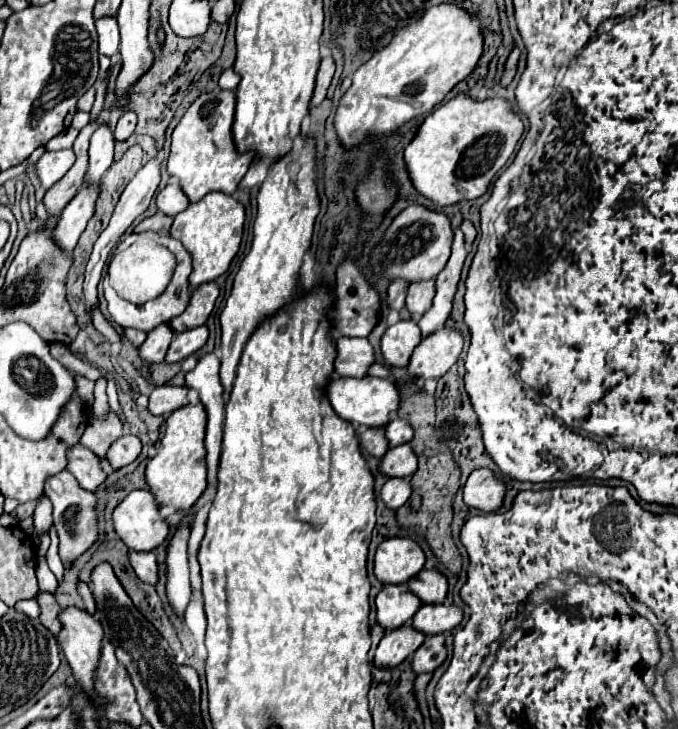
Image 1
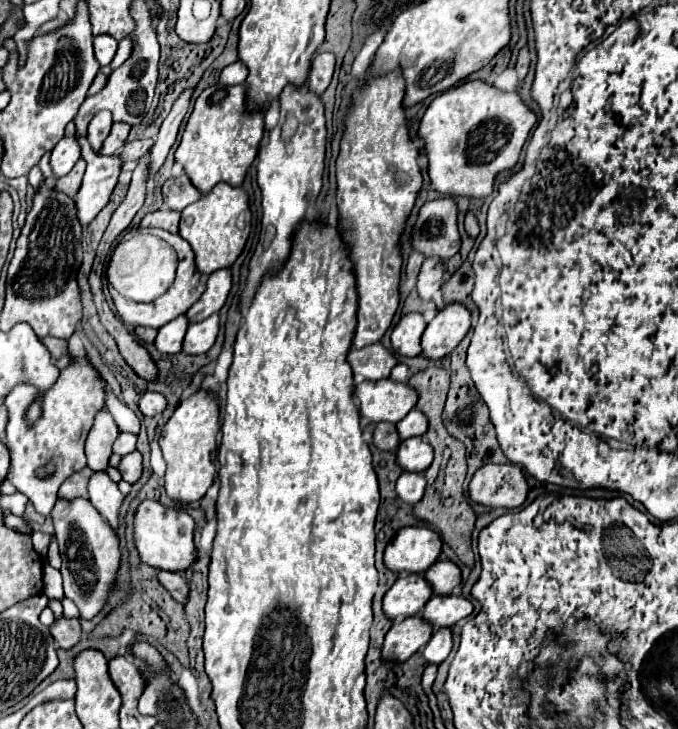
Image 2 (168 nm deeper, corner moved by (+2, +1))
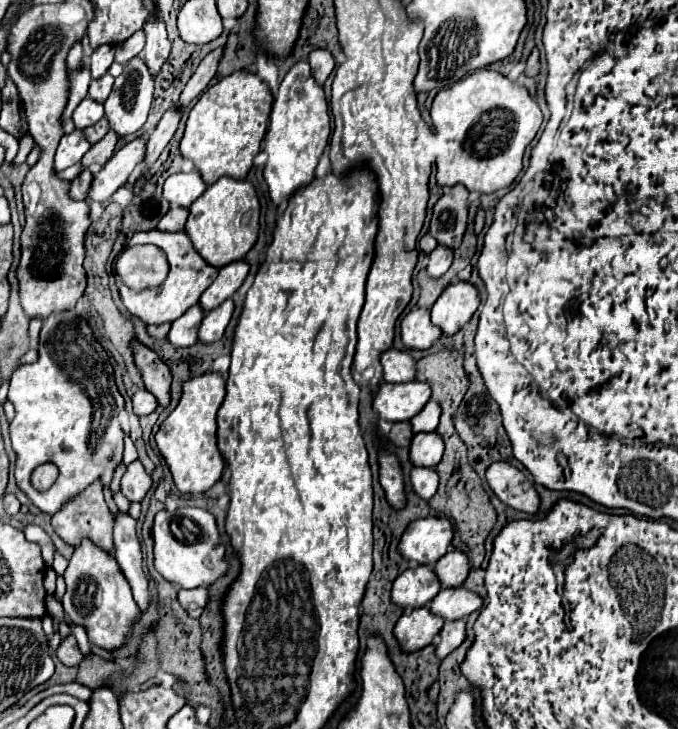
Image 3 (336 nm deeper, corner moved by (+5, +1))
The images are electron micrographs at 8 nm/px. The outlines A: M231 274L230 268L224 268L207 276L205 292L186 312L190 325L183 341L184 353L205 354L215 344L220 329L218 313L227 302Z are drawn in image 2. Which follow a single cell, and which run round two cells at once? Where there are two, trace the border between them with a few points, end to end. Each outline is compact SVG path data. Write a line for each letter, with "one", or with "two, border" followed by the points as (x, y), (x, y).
A: two, border (217, 313), (215, 312), (199, 321), (190, 323)

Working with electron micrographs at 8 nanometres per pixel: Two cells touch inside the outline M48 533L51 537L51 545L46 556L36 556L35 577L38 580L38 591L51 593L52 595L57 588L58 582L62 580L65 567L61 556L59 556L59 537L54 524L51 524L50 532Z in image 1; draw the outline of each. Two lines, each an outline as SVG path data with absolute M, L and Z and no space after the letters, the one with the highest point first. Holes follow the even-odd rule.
M51 524L50 532L48 532L50 535L50 547L47 551L47 563L49 565L49 569L53 571L55 577L58 579L58 582L61 582L63 572L64 572L64 565L63 561L61 559L61 556L59 556L58 552L58 546L59 546L59 537L58 537L58 531L56 529L56 526L54 524Z
M36 556L35 561L35 577L38 580L38 591L51 593L52 595L57 588L58 579L52 573L53 571L49 569L46 556Z

